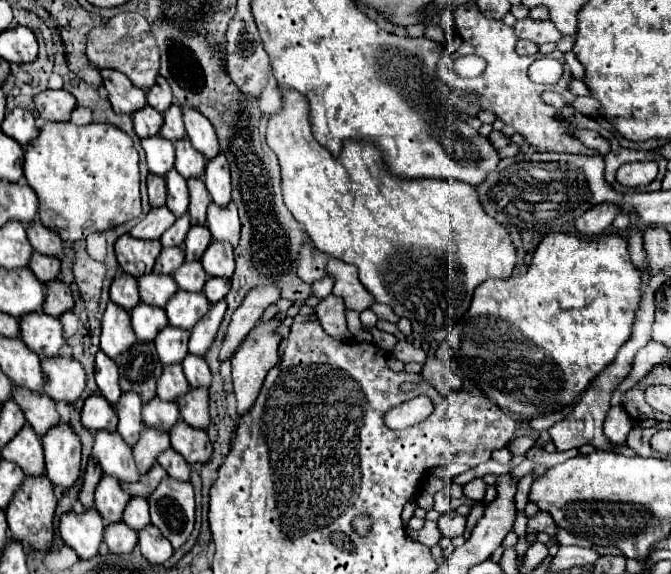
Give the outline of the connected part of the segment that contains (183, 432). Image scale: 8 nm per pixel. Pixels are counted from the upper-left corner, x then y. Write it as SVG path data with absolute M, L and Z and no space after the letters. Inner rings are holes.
M180 422L170 430L170 442L172 448L186 458L188 464L206 464L212 460L214 450L208 440L208 434L204 430L188 426L186 422Z

